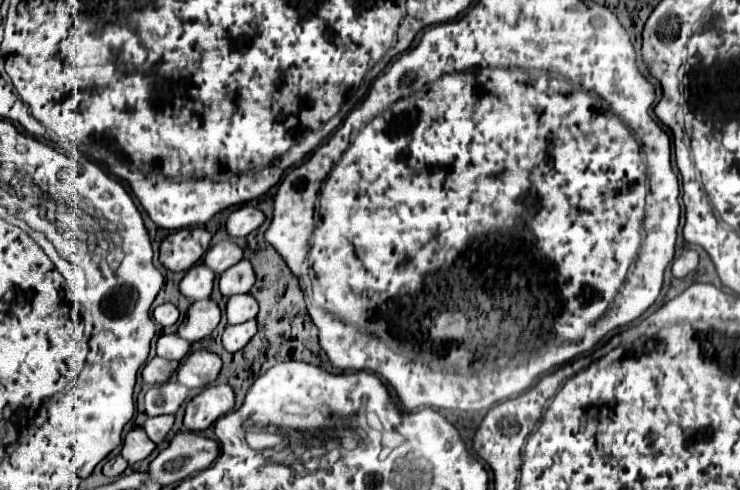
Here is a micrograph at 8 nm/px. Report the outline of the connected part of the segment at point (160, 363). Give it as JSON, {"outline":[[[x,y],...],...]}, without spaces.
{"outline":[[[156,356],[156,358],[152,358],[144,366],[142,378],[148,384],[162,384],[162,382],[166,382],[166,380],[172,378],[172,374],[176,372],[176,368],[178,368],[178,362],[170,362],[170,360],[164,360],[164,358]]]}

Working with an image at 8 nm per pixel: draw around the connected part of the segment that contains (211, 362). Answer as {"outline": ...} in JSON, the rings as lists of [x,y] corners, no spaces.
{"outline":[[[208,350],[192,352],[178,370],[178,382],[188,388],[204,388],[218,378],[222,368],[220,356]]]}

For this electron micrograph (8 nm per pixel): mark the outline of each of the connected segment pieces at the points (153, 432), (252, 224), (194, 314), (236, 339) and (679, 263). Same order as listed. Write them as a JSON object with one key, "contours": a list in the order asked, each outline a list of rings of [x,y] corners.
{"contours":[[[[156,416],[156,418],[146,420],[144,430],[154,444],[160,444],[166,438],[166,434],[170,432],[172,424],[174,424],[174,416]]],[[[242,206],[242,208],[234,210],[234,212],[228,216],[226,230],[228,230],[230,236],[242,238],[242,236],[248,236],[250,232],[254,232],[262,222],[264,222],[262,210],[258,210],[258,208],[254,208],[254,206]]],[[[212,300],[192,302],[186,314],[186,320],[178,326],[178,334],[190,342],[198,342],[206,338],[220,322],[220,306]]],[[[248,320],[248,322],[236,324],[236,326],[226,326],[226,330],[222,334],[222,344],[228,352],[238,352],[250,342],[250,338],[256,332],[258,332],[256,320]]],[[[688,250],[688,252],[684,252],[680,258],[676,258],[672,262],[672,274],[676,278],[684,278],[692,270],[696,270],[696,266],[698,266],[698,254],[694,250]]]]}

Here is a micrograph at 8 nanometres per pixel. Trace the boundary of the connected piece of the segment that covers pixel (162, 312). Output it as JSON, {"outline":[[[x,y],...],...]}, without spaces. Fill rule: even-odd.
{"outline":[[[160,304],[154,308],[154,320],[162,326],[172,326],[178,320],[178,308],[174,304]]]}

